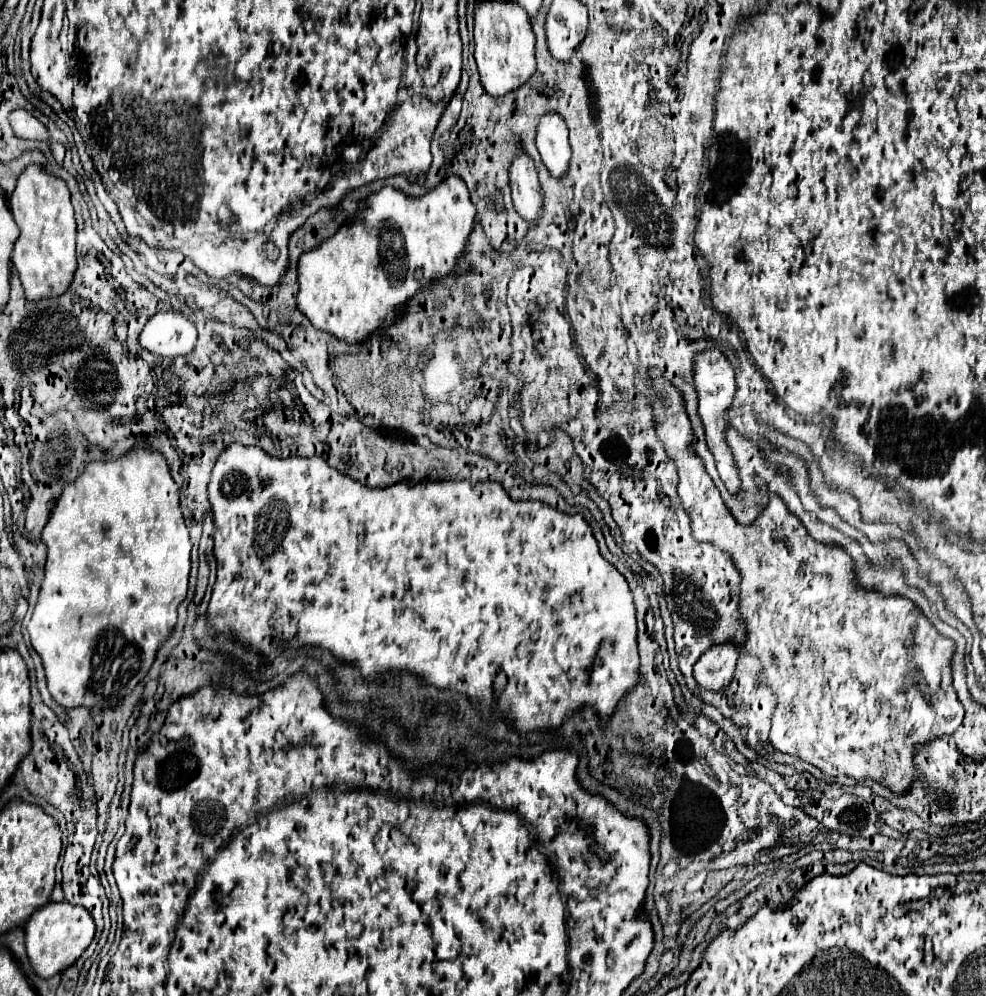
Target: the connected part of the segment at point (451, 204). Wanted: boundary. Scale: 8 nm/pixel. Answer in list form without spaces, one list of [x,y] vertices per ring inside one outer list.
[[[449,175],[421,197],[411,197],[393,187],[383,187],[365,197],[363,207],[351,225],[339,227],[333,237],[303,253],[297,263],[297,311],[309,319],[315,329],[327,331],[347,343],[361,343],[377,327],[393,319],[397,311],[431,281],[449,275],[455,269],[455,259],[463,253],[467,237],[475,223],[475,207],[469,199],[467,185],[461,177]]]

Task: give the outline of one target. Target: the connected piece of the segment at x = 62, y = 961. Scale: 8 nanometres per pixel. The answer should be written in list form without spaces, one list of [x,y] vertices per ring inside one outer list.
[[[47,903],[45,907],[37,909],[25,925],[25,947],[35,973],[43,979],[53,977],[73,965],[81,953],[89,947],[95,935],[95,921],[85,907],[63,903]]]

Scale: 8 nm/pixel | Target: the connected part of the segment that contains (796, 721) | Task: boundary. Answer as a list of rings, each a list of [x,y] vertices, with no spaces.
[[[653,369],[647,379],[645,379],[645,389],[647,389],[647,397],[649,397],[649,407],[655,415],[655,431],[657,431],[657,437],[661,439],[663,447],[665,447],[665,453],[667,457],[675,463],[677,467],[677,473],[679,473],[679,485],[677,485],[677,493],[679,493],[679,499],[681,499],[681,505],[685,509],[685,513],[689,515],[691,519],[691,535],[695,541],[699,543],[711,543],[715,545],[717,549],[721,549],[723,553],[727,553],[733,561],[733,565],[737,567],[739,575],[741,575],[741,591],[739,591],[739,621],[745,625],[745,637],[741,641],[741,645],[735,643],[735,639],[729,639],[725,643],[713,643],[701,657],[699,661],[695,663],[693,667],[693,675],[695,675],[695,681],[697,681],[697,689],[699,691],[721,691],[725,687],[731,685],[733,681],[733,675],[737,673],[737,661],[739,657],[745,653],[751,653],[755,657],[759,657],[761,665],[763,665],[763,673],[767,677],[767,687],[777,695],[777,707],[773,711],[773,721],[771,721],[771,731],[769,731],[769,745],[785,755],[797,755],[799,759],[815,765],[817,769],[821,769],[825,775],[831,775],[831,777],[839,777],[839,775],[847,775],[851,779],[873,779],[877,783],[881,783],[883,787],[887,787],[889,791],[893,791],[897,797],[903,797],[903,795],[909,795],[911,789],[913,789],[913,783],[917,781],[917,769],[915,769],[915,751],[917,747],[921,745],[929,745],[931,741],[935,739],[941,739],[941,737],[947,737],[951,733],[955,733],[961,723],[963,723],[963,705],[959,703],[957,699],[957,693],[953,689],[953,677],[951,677],[951,661],[953,661],[953,655],[955,655],[955,641],[953,639],[947,639],[943,637],[941,633],[937,633],[937,629],[929,623],[929,619],[923,615],[923,611],[909,599],[901,597],[901,595],[883,595],[881,591],[875,591],[875,589],[863,589],[855,583],[855,577],[857,577],[857,571],[855,571],[855,563],[853,559],[849,557],[849,553],[841,547],[841,545],[835,545],[835,543],[819,543],[815,541],[809,531],[805,529],[805,525],[787,509],[787,505],[783,503],[783,499],[775,493],[769,491],[767,483],[761,481],[757,475],[753,477],[755,479],[755,485],[757,485],[757,491],[767,495],[769,501],[767,505],[761,509],[761,513],[757,515],[755,521],[743,525],[739,523],[731,511],[727,509],[727,505],[723,503],[717,487],[713,485],[713,481],[709,479],[709,475],[706,475],[705,467],[703,463],[690,448],[691,440],[691,424],[686,414],[686,404],[681,397],[680,393],[675,387],[673,387],[668,381],[664,380],[661,372],[657,369]]]

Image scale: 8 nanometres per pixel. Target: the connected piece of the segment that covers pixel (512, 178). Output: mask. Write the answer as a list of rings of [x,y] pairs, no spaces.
[[[517,151],[509,165],[509,185],[515,211],[535,223],[541,211],[541,189],[533,159],[525,151]]]

